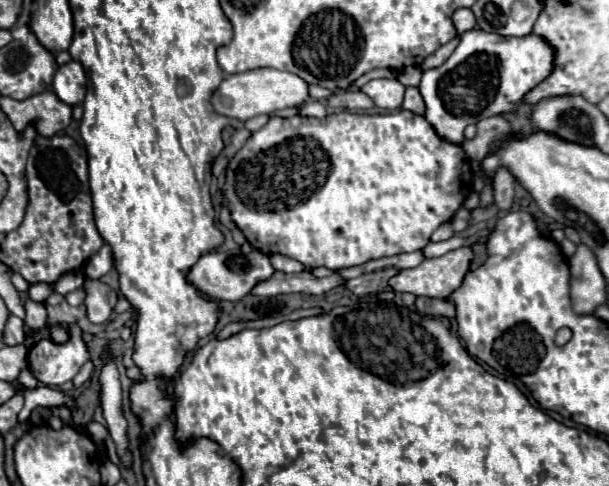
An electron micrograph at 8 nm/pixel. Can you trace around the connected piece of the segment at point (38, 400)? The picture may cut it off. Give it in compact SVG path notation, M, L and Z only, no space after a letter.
M39 386L39 388L35 388L35 390L23 388L23 396L25 396L25 406L23 406L23 410L19 412L19 422L27 422L31 410L37 408L37 406L47 406L47 408L51 408L51 406L61 406L61 404L65 404L65 406L71 408L71 406L75 404L75 402L73 402L71 398L67 398L63 392L53 390L53 388L47 388L47 386Z

